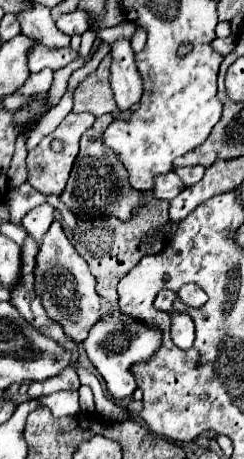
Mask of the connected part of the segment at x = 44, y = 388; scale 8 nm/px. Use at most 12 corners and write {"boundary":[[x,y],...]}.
{"boundary":[[68,366],[54,378],[32,382],[28,396],[78,390],[78,374]]}

